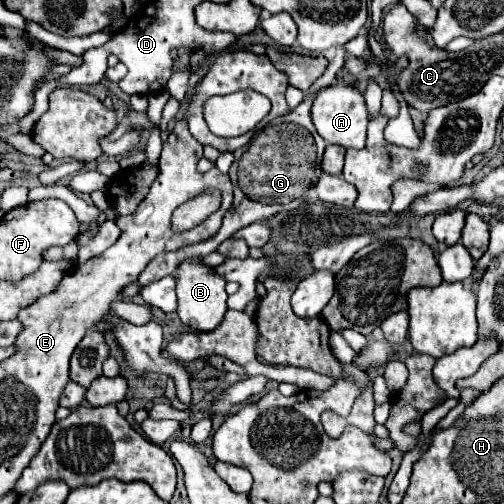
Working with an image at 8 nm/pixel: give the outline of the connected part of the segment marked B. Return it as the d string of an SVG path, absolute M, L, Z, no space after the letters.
M199 258L183 262L177 268L175 276L177 276L177 298L179 298L177 314L179 314L181 322L199 332L215 330L227 312L227 292L225 292L227 282L221 280L221 276L217 276L213 272L213 268L203 266L199 262Z

